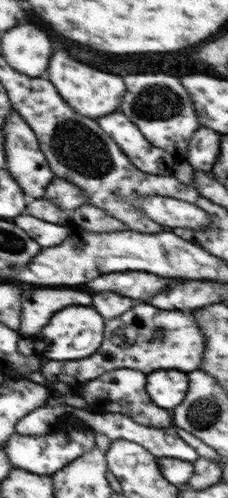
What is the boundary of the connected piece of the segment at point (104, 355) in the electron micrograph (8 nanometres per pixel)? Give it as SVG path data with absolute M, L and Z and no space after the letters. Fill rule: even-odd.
M138 304L122 316L106 322L104 342L96 354L76 362L48 362L44 376L54 382L88 382L114 369L134 369L148 374L160 369L182 372L198 370L202 354L206 350L206 338L190 312L180 310L158 310L150 304Z

